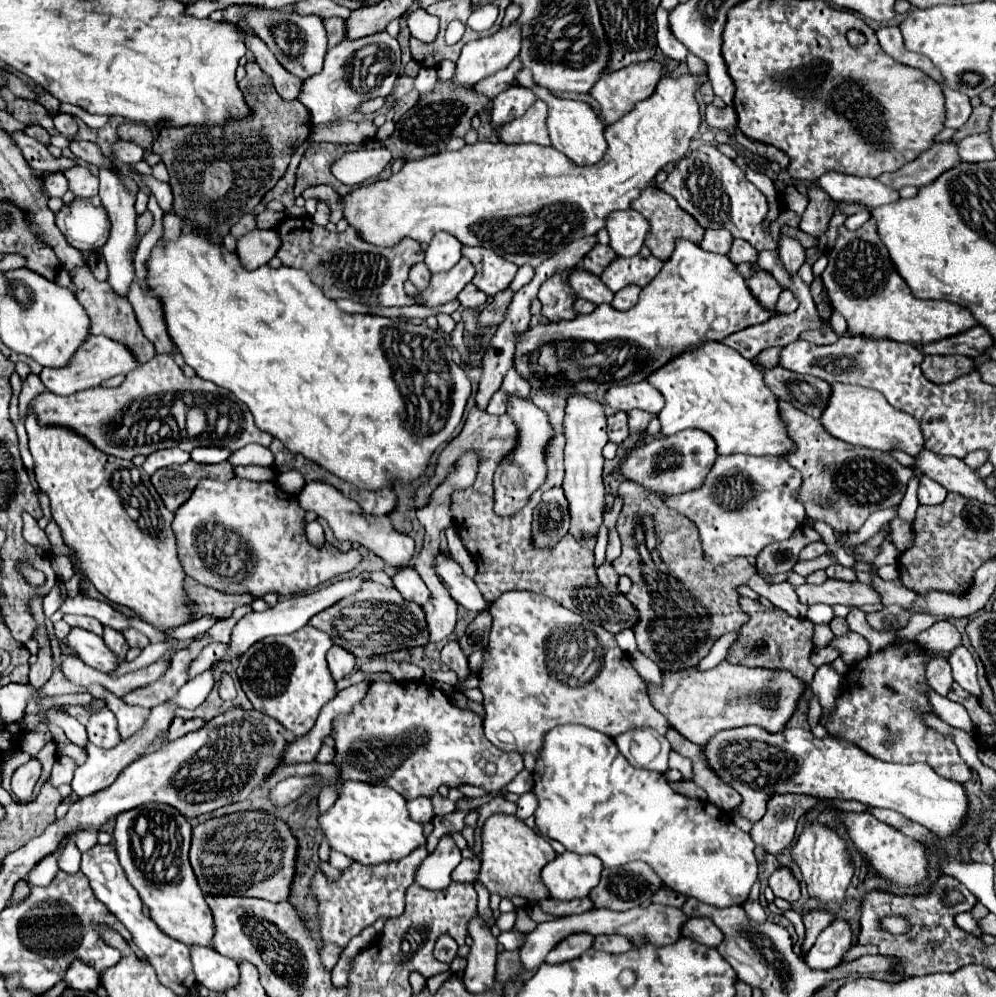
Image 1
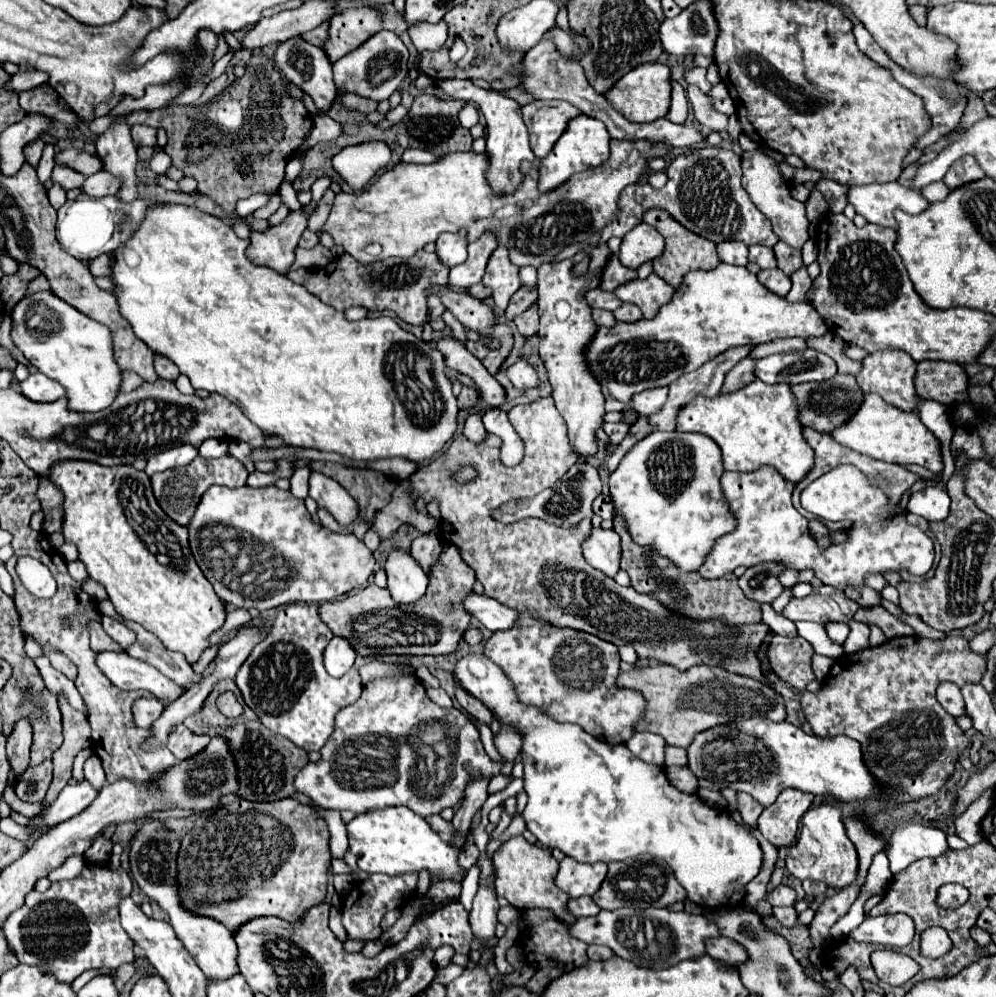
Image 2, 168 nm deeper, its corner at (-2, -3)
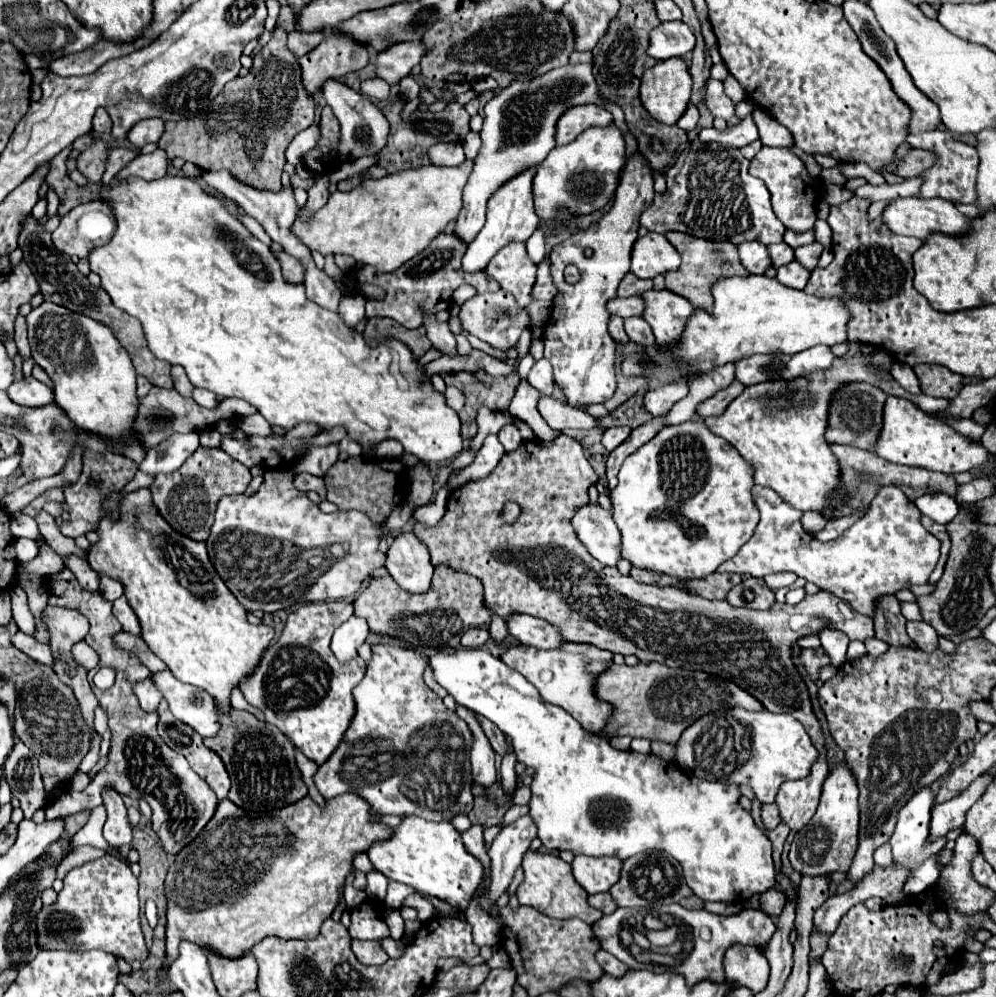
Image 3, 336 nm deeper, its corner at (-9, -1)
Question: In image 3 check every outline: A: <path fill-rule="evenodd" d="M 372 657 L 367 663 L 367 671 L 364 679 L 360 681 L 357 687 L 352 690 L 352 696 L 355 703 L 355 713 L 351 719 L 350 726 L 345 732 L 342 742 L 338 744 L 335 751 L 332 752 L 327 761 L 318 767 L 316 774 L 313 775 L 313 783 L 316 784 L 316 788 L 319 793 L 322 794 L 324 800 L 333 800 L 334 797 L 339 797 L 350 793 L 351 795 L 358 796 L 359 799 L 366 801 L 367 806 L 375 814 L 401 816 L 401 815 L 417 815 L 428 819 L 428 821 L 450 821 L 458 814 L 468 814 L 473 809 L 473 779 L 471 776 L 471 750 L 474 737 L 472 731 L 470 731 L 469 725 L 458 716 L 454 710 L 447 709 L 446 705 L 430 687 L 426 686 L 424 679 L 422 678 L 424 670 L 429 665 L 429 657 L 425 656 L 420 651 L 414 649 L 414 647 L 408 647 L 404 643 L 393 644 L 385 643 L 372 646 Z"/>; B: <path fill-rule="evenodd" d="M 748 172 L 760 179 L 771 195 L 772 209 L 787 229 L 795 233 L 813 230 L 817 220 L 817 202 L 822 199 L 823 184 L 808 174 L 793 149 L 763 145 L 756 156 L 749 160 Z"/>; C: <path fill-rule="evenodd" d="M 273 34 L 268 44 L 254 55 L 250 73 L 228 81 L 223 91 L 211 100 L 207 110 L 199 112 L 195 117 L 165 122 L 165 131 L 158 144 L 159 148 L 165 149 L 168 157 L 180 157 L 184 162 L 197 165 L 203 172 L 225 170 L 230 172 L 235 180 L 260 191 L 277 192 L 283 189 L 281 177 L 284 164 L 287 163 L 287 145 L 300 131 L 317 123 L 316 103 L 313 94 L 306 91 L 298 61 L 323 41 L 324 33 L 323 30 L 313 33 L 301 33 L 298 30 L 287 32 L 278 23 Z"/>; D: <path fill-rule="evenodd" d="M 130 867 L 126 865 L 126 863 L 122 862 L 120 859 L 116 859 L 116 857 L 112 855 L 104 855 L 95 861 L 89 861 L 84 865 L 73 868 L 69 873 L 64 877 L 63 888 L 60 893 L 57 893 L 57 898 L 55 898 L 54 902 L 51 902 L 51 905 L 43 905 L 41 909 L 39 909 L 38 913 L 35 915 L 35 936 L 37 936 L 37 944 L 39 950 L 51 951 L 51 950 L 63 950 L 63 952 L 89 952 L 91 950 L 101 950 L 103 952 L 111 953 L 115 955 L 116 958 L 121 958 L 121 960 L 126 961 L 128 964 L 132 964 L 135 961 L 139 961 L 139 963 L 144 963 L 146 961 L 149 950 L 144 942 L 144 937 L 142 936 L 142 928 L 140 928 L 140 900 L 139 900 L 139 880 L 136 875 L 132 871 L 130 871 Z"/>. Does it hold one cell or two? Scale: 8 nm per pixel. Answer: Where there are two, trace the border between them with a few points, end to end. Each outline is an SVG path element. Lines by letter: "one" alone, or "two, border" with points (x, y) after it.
A: one
B: one
C: two, border (287, 32), (286, 45), (298, 58)
D: one

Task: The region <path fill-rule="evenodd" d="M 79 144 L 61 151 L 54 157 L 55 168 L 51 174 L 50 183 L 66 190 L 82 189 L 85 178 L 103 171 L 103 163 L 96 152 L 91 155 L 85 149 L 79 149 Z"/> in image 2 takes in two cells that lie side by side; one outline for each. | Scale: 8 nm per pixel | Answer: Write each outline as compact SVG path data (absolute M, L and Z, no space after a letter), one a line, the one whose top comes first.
M79 144L61 151L54 157L54 164L64 165L78 171L85 178L96 175L99 171L103 171L103 163L96 152L91 152L91 155L85 149L79 149Z
M55 164L53 172L51 174L50 183L58 184L58 186L65 188L66 190L79 188L82 189L85 181L84 175L70 169L70 167L64 165Z

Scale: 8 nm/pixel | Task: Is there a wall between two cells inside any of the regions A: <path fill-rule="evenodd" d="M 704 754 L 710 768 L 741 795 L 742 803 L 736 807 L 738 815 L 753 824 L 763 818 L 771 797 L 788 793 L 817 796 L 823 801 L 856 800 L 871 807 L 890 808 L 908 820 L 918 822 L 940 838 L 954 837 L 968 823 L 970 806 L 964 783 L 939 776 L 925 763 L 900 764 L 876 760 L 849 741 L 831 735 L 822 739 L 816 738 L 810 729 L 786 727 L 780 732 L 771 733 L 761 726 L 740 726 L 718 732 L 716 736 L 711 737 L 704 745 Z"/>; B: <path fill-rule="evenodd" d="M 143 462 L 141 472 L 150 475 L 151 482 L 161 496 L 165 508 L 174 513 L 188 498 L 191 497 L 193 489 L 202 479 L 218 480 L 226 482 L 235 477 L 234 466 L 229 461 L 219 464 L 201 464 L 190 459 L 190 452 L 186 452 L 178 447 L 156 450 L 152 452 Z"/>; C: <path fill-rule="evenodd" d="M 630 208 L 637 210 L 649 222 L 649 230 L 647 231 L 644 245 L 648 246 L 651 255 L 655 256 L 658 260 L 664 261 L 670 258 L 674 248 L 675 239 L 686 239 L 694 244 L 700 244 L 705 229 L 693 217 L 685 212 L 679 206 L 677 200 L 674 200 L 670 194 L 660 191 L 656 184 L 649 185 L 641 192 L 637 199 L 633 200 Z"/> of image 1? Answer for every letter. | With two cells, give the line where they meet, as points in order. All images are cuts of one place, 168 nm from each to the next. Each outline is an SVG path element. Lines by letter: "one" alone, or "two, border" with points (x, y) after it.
A: one
B: two, border (189, 460), (161, 467), (150, 475)
C: one

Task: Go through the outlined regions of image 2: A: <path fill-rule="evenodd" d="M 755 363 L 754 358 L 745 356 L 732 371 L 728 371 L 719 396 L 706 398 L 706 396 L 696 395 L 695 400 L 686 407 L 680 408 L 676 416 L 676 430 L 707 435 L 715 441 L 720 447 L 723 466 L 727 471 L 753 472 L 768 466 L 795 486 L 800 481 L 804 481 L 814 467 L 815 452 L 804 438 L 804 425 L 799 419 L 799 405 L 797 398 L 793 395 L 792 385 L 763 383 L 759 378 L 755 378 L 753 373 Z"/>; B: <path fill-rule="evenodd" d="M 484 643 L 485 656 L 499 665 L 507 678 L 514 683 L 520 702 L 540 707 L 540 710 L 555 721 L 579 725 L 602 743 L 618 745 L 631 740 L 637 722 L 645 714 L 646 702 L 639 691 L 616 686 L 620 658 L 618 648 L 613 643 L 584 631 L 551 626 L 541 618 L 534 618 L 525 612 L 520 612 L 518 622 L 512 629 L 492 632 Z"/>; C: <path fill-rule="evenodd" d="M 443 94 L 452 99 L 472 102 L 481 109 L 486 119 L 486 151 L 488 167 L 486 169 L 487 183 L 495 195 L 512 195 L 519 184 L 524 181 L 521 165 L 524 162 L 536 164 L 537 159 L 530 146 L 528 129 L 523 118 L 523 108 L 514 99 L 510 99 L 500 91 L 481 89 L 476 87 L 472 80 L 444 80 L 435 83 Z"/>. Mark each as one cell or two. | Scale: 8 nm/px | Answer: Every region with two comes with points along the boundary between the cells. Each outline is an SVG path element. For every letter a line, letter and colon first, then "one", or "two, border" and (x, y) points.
A: two, border (756, 379), (735, 391), (720, 394)
B: one
C: one

